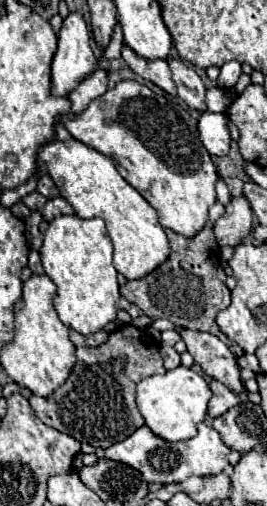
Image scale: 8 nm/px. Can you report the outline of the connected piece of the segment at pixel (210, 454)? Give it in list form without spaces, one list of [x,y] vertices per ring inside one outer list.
[[[206,422],[197,424],[197,434],[190,440],[166,442],[166,440],[158,438],[148,426],[142,426],[126,440],[116,442],[110,448],[106,448],[106,458],[124,462],[124,464],[140,470],[148,482],[160,482],[160,484],[184,482],[192,474],[196,474],[196,476],[220,474],[222,470],[226,470],[230,466],[228,454],[230,454],[230,448],[220,440],[220,434]]]

